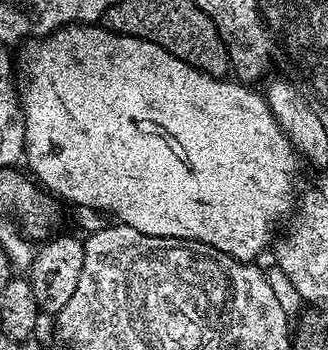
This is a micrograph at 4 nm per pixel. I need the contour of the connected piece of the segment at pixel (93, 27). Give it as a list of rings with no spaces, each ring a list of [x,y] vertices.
[[[71,24],[63,26],[60,30],[55,30],[53,34],[46,35],[45,38],[35,41],[34,46],[26,54],[26,59],[22,62],[22,84],[20,80],[20,101],[22,103],[22,115],[26,121],[26,152],[24,155],[25,165],[30,165],[29,173],[51,195],[63,198],[66,202],[75,202],[78,206],[86,206],[87,211],[90,212],[103,212],[107,210],[110,214],[115,214],[117,221],[124,226],[131,226],[136,228],[136,232],[144,232],[148,236],[160,236],[161,238],[180,238],[184,242],[191,244],[201,244],[203,247],[209,248],[211,251],[228,254],[237,262],[253,263],[254,258],[266,245],[270,242],[270,233],[274,230],[274,221],[277,218],[282,218],[286,213],[289,215],[296,206],[296,194],[294,198],[294,177],[298,174],[298,162],[300,163],[299,155],[294,149],[294,145],[290,143],[284,136],[284,132],[280,128],[280,124],[276,124],[276,116],[272,116],[272,112],[268,108],[265,97],[261,93],[258,94],[249,85],[243,84],[237,80],[231,80],[226,76],[215,76],[212,74],[205,74],[202,70],[192,68],[188,64],[184,64],[176,56],[172,56],[164,48],[160,48],[156,44],[152,44],[143,38],[133,38],[127,34],[115,34],[113,30],[107,28],[102,24]]]

